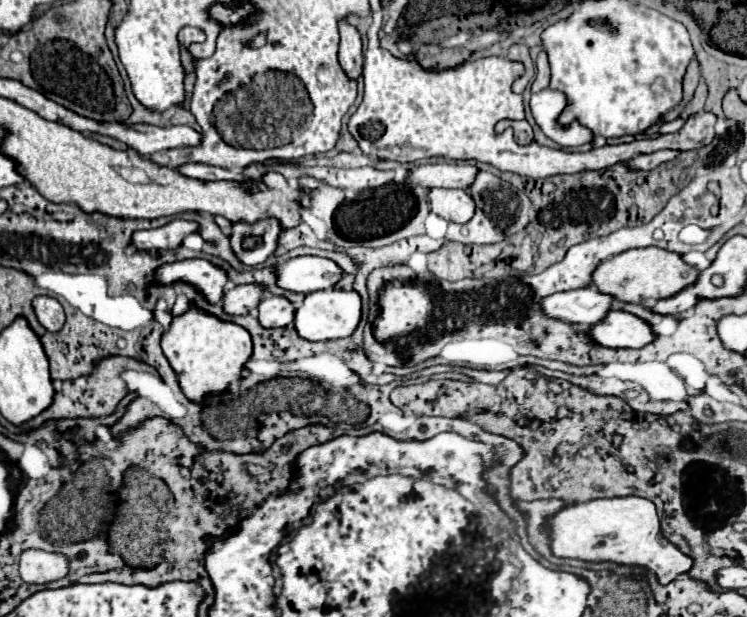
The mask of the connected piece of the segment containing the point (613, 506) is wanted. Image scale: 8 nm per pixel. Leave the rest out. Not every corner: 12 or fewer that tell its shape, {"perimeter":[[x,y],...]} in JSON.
{"perimeter":[[646,498],[548,516],[556,558],[642,566],[660,584],[692,560]]}

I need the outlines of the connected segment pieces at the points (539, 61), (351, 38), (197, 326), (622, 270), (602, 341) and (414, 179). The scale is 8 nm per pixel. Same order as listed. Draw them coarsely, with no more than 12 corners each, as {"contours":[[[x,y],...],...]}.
{"contours":[[[546,52],[536,58],[536,78],[530,90],[540,92],[548,88],[550,66]],[[340,24],[340,66],[350,80],[362,76],[362,42],[354,26]],[[190,308],[162,352],[190,402],[240,380],[250,334]],[[662,248],[600,262],[598,292],[642,304],[670,298],[698,278]],[[610,310],[586,334],[606,348],[654,340],[644,320]],[[422,164],[408,182],[424,188],[468,188],[470,164]]]}

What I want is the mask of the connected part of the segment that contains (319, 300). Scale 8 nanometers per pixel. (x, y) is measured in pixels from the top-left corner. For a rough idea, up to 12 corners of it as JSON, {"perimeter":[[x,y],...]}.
{"perimeter":[[358,292],[306,294],[294,314],[300,338],[352,336]]}

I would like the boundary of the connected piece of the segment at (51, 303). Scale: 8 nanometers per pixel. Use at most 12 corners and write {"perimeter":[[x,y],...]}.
{"perimeter":[[36,296],[36,318],[48,332],[64,326],[64,310],[52,296]]}

